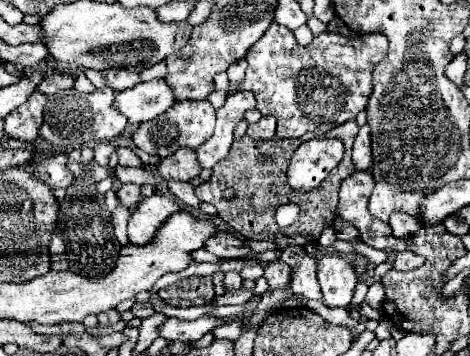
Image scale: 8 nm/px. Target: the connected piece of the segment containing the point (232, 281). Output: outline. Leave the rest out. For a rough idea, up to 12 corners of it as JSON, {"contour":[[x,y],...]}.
{"contour":[[238,271],[224,273],[224,289],[236,291],[242,287]]}

